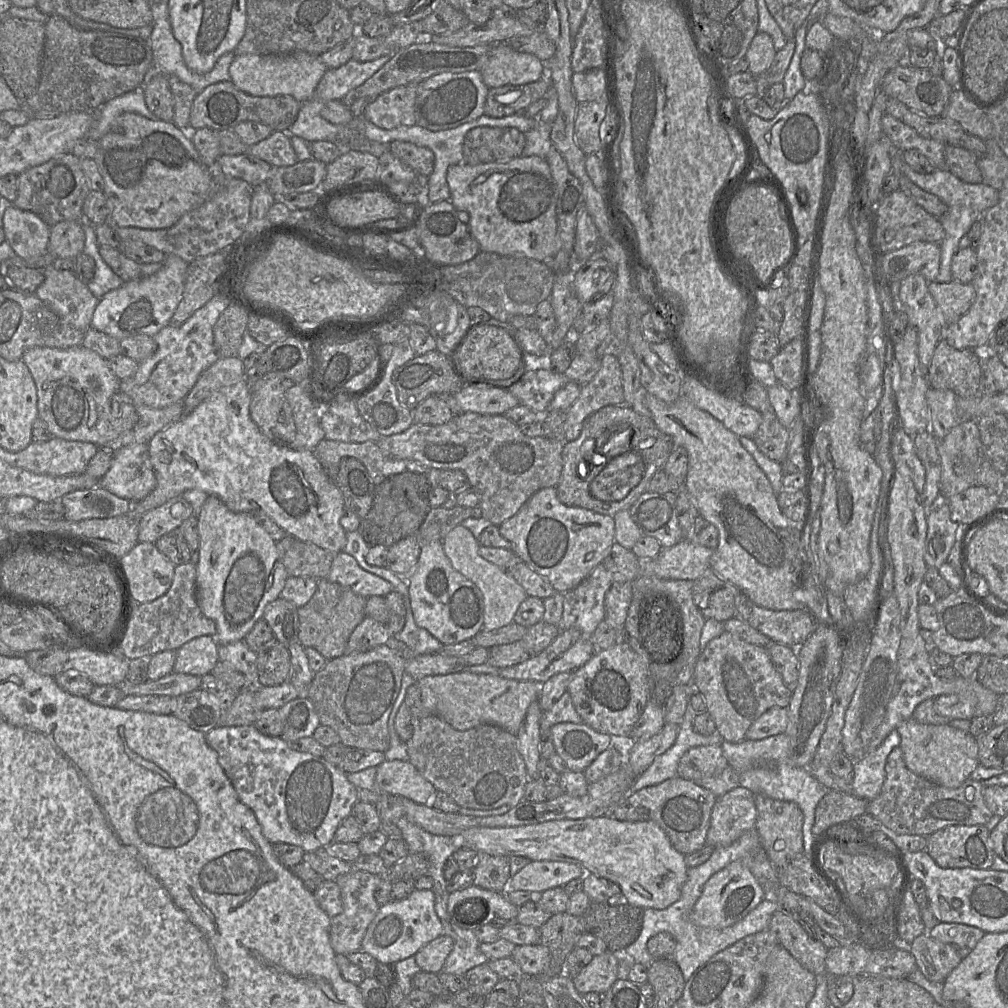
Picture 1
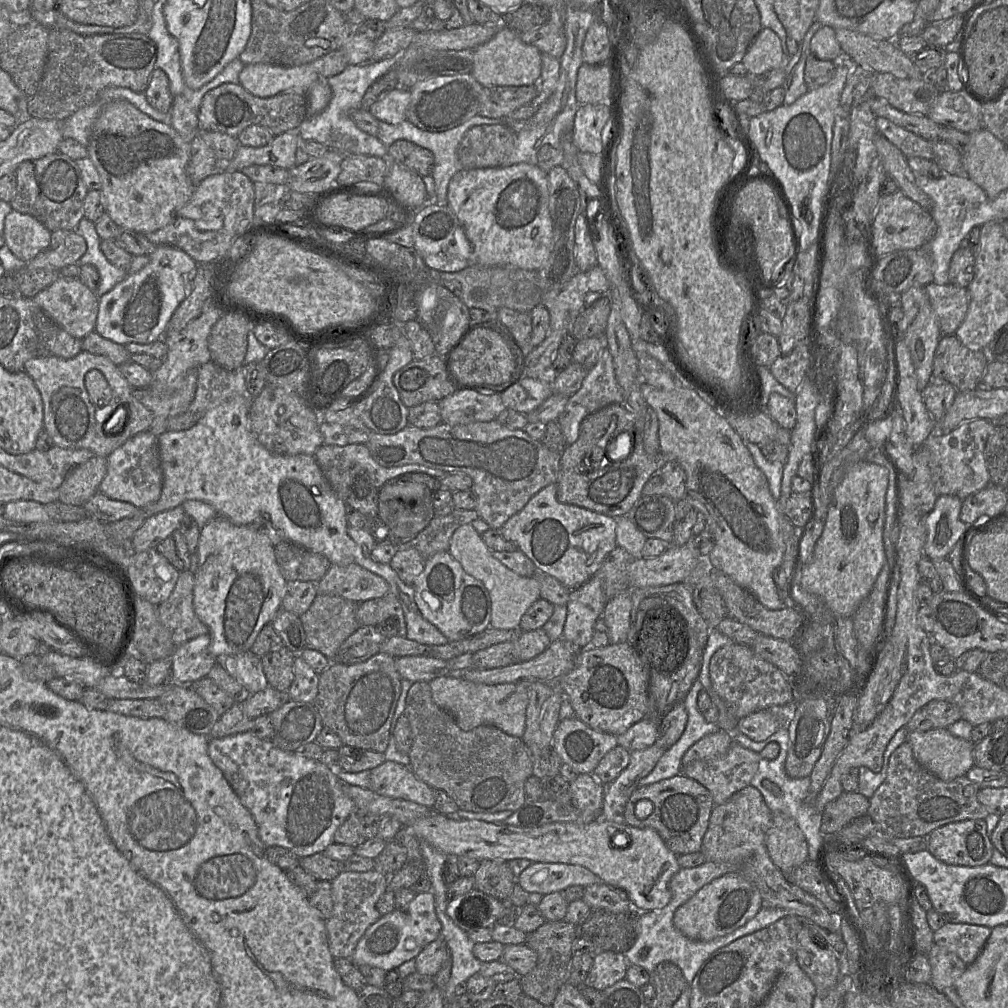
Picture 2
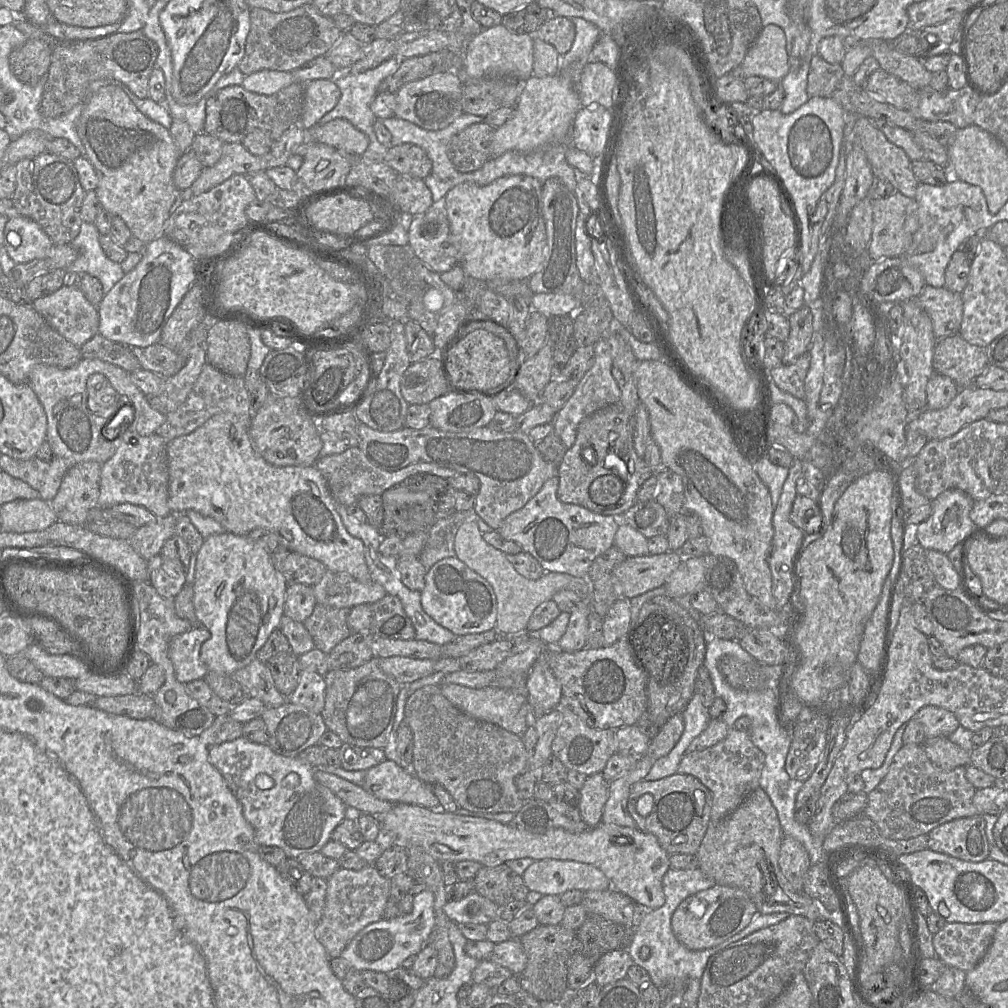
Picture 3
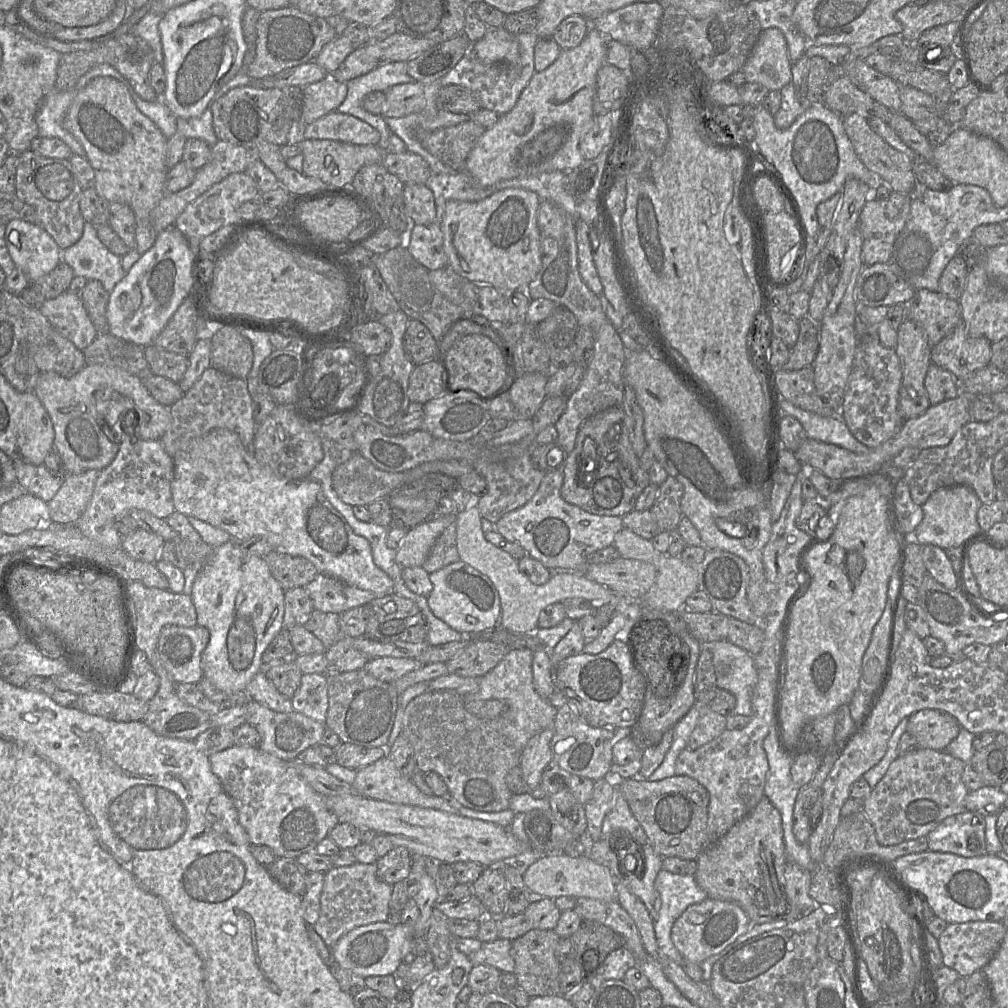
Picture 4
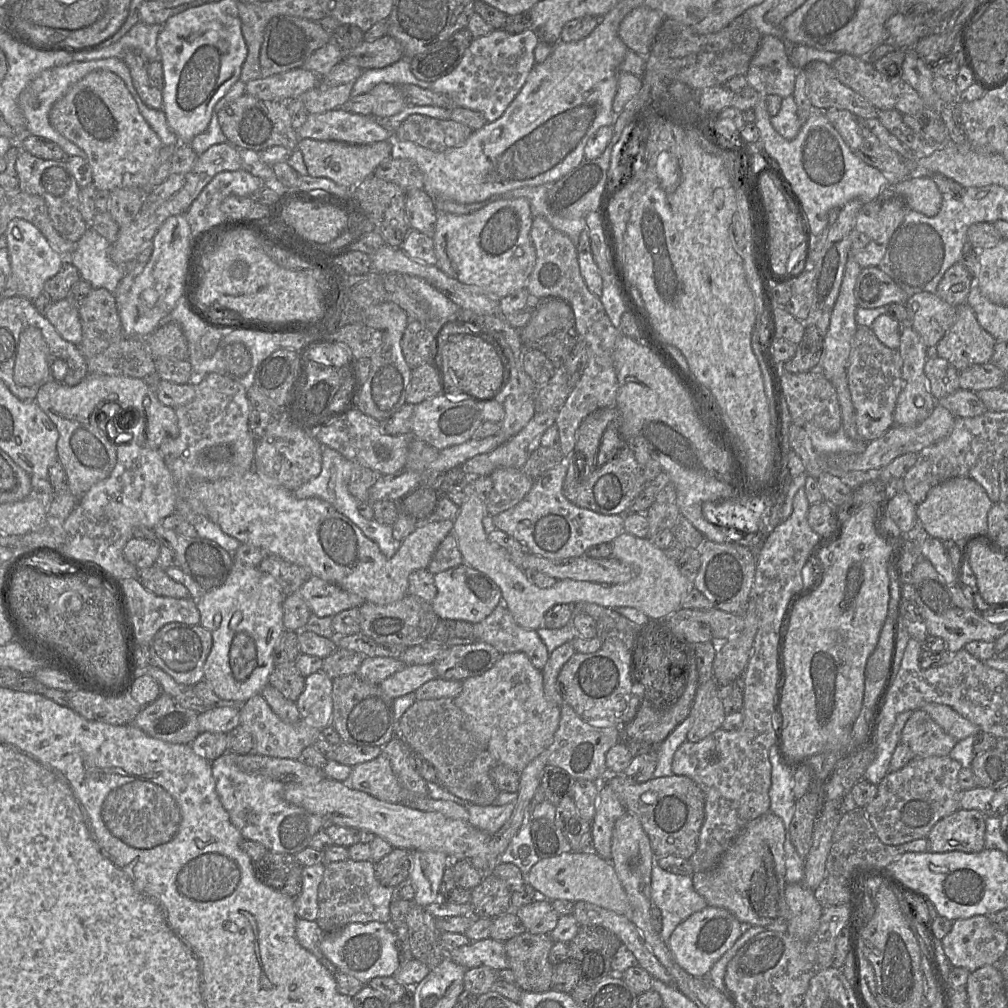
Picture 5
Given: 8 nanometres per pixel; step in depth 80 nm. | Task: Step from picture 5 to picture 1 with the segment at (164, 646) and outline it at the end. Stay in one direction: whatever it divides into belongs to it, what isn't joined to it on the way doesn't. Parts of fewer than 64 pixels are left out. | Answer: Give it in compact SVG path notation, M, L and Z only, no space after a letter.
M200 636L176 651L174 672L204 676L210 674L219 661L218 642L214 636Z

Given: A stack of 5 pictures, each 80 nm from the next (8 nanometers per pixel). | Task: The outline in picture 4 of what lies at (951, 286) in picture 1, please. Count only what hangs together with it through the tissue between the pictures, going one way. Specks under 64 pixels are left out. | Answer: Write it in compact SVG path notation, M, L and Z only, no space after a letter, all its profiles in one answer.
M916 290L904 307L905 317L922 329L931 347L962 322L959 301L949 299L938 291Z

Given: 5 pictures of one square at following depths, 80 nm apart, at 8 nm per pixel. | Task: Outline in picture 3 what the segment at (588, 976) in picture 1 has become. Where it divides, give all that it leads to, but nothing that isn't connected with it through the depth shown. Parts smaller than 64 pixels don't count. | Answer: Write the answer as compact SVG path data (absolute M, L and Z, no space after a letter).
M615 950L604 954L592 970L592 980L599 987L626 978L634 961L626 950Z

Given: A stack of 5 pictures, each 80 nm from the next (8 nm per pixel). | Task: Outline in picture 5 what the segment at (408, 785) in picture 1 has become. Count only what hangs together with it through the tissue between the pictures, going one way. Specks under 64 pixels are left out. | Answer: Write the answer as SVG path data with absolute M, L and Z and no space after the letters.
M383 754L371 761L354 766L346 782L351 788L365 792L381 801L404 805L421 811L439 812L446 817L457 820L468 821L470 817L465 807L453 801L436 800L430 797L419 796L402 787L393 773L389 759Z

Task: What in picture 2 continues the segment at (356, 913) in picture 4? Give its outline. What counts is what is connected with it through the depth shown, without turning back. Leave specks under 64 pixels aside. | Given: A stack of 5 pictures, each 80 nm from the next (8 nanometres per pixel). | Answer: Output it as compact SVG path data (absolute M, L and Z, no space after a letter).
M375 869L367 872L342 871L331 881L332 915L326 920L329 950L334 959L351 959L365 931L381 917L376 908L388 887L389 876Z

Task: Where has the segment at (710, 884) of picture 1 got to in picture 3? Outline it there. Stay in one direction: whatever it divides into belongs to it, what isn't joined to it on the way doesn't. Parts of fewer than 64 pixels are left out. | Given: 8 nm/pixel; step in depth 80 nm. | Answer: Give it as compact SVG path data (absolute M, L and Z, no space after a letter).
M715 884L687 897L672 915L672 931L677 940L690 950L715 947L749 925L757 908L740 888Z

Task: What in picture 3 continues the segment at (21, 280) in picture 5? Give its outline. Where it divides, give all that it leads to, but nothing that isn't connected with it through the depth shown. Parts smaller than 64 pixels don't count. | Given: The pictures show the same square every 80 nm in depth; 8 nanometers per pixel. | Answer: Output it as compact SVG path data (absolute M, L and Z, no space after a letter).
M28 217L10 218L6 223L3 246L16 264L48 257L53 245L41 226Z

